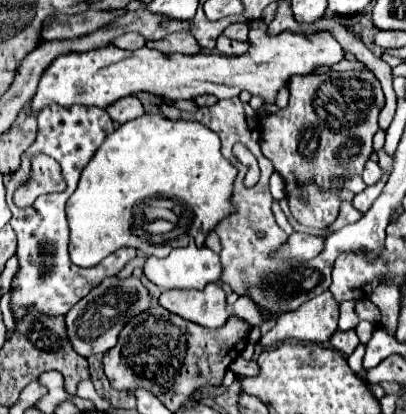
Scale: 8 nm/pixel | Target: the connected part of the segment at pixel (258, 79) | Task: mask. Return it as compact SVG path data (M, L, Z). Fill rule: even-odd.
M263 20L249 24L249 50L241 56L223 54L165 54L147 46L139 50L121 50L115 46L103 46L89 52L63 54L45 70L39 82L37 94L31 100L31 112L37 114L47 104L59 106L97 106L107 108L119 98L133 96L135 92L151 92L155 96L167 96L169 102L193 100L201 94L213 94L217 98L233 98L247 90L253 96L263 96L265 106L275 102L281 86L293 74L315 74L319 66L331 66L343 60L343 50L335 36L327 30L315 32L291 32L271 36Z

